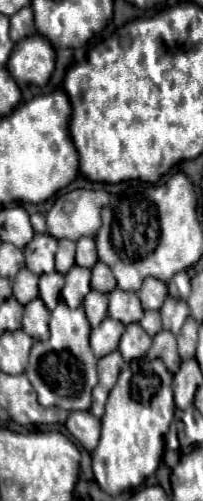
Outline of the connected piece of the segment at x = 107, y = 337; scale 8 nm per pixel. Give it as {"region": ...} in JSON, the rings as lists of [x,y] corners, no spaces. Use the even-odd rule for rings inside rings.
{"region":[[[111,317],[103,319],[103,323],[97,329],[91,331],[91,349],[93,349],[95,357],[99,359],[99,357],[115,351],[117,345],[119,345],[119,339],[123,335],[123,331],[125,331],[123,323],[115,321]]]}

